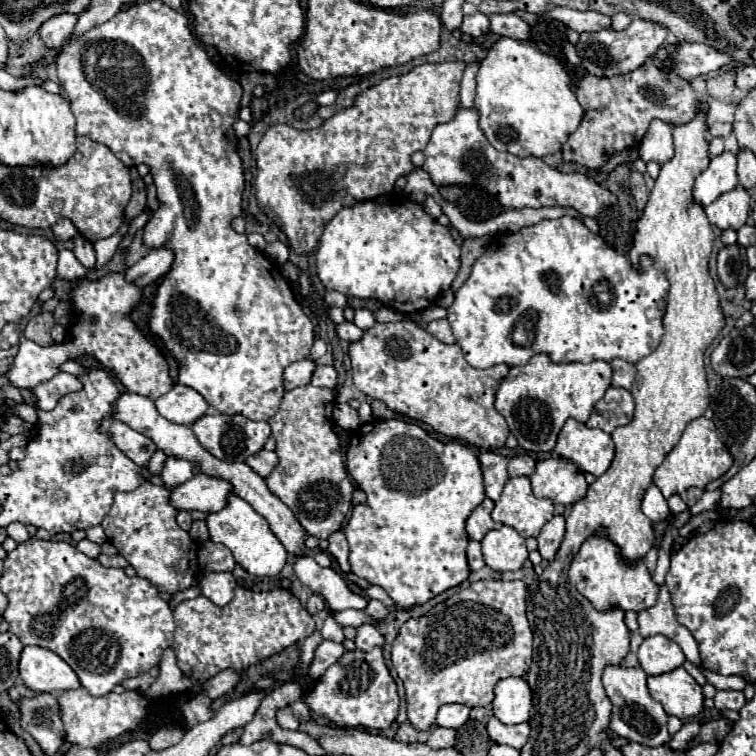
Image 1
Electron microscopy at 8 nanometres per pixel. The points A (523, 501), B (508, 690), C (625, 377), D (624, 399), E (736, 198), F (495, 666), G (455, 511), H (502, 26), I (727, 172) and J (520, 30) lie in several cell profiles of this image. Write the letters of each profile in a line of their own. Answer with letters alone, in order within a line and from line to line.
A
B
C
D
E
F
G
H J
I

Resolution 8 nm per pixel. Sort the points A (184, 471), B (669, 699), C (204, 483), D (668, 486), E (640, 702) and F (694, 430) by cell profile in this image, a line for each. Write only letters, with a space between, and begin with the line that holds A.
A
B
C
D F
E

